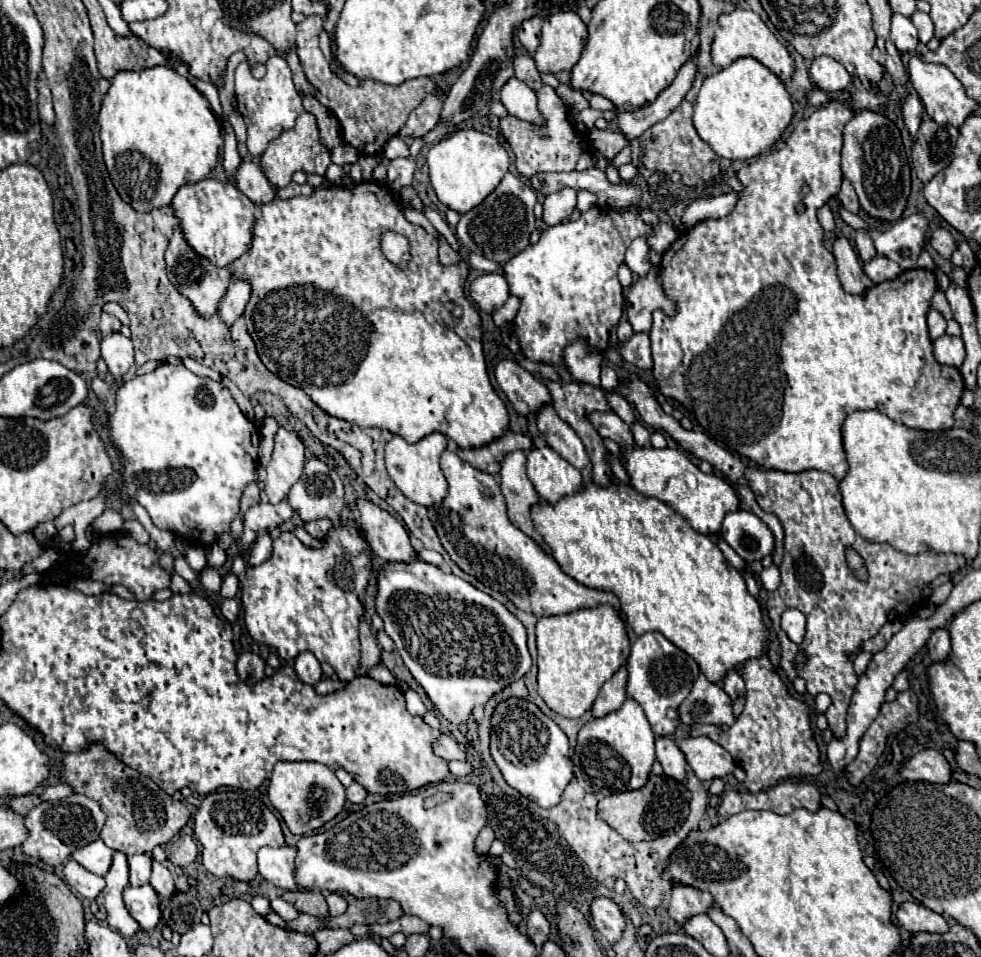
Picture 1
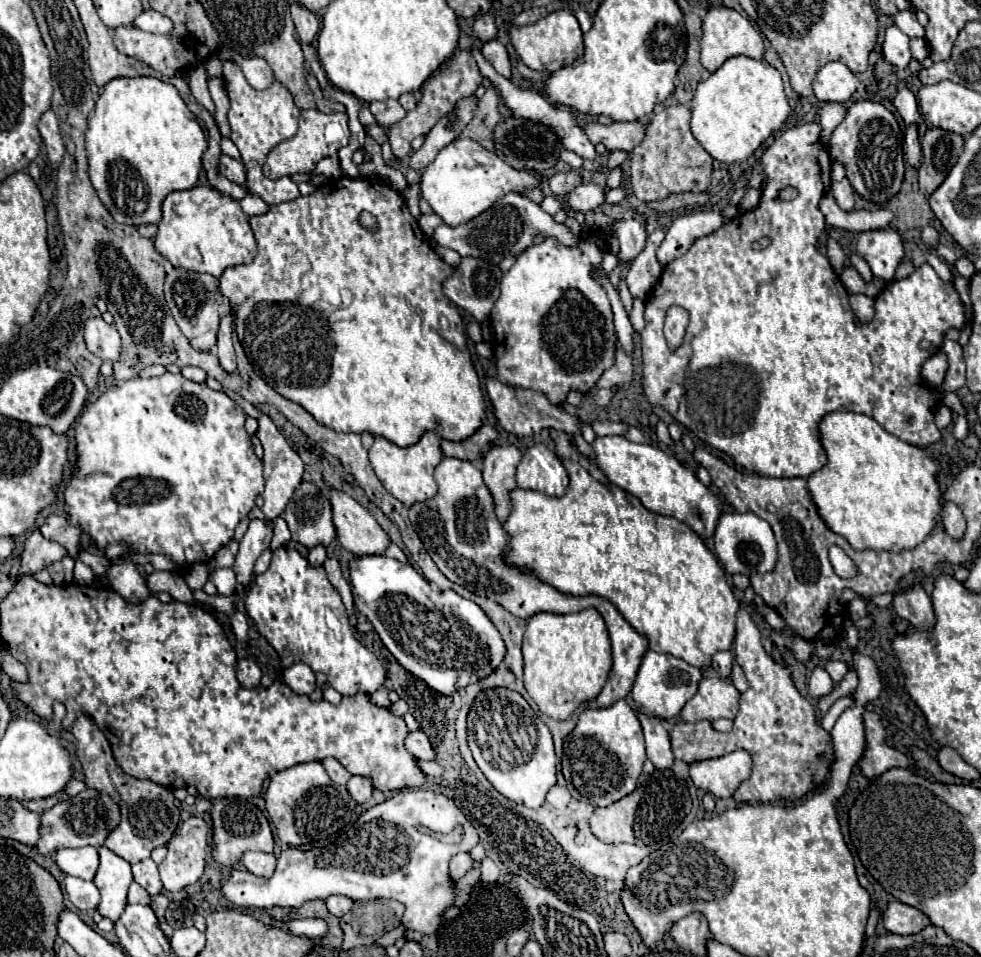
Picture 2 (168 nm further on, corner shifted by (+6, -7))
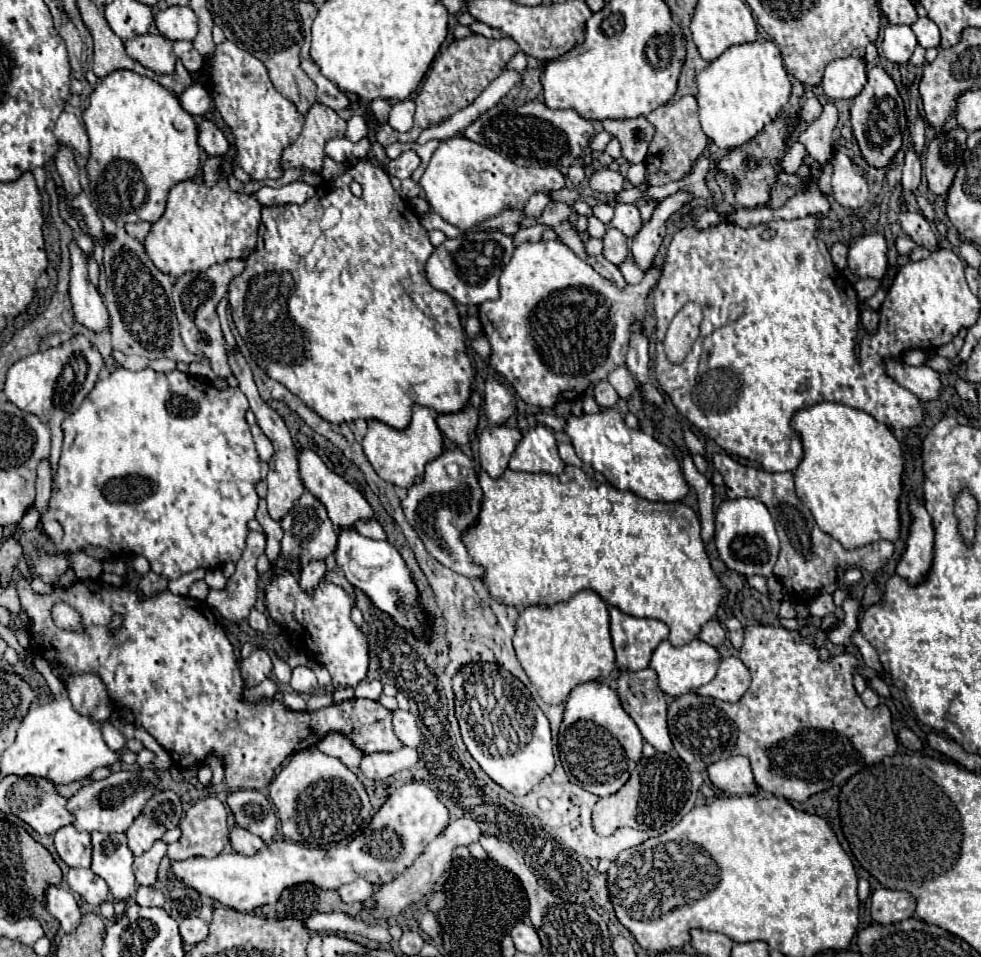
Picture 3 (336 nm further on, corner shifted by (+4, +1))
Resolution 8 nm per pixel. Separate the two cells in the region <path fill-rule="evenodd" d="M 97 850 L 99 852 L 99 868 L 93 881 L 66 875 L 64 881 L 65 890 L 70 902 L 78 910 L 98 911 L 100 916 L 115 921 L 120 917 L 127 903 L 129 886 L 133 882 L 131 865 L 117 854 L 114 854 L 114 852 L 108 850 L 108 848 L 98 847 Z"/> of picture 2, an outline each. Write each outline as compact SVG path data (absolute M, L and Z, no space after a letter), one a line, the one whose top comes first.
M98 847L97 850L99 868L93 881L101 898L95 911L98 911L100 916L115 921L127 903L129 886L133 882L131 865L108 848Z
M69 875L65 877L65 890L70 902L78 910L95 911L101 896L94 881L82 880L82 878Z

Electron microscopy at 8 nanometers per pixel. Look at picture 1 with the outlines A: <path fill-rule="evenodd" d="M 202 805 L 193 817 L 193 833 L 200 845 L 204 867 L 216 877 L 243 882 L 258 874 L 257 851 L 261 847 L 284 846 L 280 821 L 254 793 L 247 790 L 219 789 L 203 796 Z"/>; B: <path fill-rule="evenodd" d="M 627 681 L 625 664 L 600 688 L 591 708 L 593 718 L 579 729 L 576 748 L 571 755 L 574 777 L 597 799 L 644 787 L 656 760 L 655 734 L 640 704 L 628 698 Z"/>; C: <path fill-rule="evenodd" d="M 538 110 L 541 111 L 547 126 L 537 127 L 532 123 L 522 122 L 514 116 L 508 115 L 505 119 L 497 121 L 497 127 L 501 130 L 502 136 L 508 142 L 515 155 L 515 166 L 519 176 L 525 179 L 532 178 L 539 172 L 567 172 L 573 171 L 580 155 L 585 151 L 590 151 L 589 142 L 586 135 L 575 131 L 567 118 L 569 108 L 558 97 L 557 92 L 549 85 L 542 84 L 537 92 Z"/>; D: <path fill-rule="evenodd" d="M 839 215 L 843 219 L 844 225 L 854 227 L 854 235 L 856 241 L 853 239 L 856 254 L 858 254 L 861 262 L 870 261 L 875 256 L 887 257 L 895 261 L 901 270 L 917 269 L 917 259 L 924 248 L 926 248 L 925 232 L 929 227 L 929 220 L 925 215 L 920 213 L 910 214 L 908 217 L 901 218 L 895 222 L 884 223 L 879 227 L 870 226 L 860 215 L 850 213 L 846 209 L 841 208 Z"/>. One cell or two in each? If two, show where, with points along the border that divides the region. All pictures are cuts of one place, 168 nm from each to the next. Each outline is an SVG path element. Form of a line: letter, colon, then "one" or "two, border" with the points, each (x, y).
A: one
B: two, border (627, 697), (617, 709), (593, 718)
C: one
D: two, border (854, 231), (863, 229), (867, 233), (877, 255)

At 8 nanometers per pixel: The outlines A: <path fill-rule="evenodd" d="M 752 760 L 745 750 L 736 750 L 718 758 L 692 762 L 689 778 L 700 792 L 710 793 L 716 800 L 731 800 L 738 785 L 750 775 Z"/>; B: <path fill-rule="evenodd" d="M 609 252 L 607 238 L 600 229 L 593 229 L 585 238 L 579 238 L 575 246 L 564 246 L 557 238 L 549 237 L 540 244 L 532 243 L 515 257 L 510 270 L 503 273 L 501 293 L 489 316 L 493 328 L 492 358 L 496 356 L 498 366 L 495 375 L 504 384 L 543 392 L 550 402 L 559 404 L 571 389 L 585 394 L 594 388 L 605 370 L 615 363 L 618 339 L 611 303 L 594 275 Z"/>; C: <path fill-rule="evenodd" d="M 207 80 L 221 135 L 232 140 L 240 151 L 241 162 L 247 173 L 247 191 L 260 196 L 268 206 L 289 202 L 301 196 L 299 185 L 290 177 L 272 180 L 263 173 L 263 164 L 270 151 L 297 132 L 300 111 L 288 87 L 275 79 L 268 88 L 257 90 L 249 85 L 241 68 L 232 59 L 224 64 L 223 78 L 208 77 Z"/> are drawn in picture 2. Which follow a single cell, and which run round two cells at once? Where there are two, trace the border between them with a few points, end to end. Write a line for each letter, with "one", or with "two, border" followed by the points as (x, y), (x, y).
A: one
B: one
C: two, border (223, 78), (225, 92), (229, 99), (227, 112), (227, 121), (230, 129), (229, 138)

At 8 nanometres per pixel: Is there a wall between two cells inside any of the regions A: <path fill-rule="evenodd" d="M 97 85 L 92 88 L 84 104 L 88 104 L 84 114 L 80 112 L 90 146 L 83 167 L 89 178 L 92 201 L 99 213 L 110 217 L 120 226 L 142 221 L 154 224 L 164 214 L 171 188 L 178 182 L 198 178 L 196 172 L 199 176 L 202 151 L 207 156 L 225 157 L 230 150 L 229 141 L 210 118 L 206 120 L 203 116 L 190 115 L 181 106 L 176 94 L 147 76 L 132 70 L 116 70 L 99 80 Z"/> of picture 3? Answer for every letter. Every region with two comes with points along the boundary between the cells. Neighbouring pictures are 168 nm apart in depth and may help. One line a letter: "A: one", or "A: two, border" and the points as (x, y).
A: two, border (195, 117), (197, 143), (202, 150)

